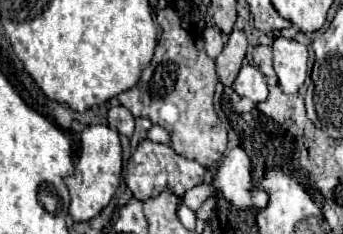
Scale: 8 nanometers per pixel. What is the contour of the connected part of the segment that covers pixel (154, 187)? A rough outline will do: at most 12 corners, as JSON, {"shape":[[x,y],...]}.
{"shape":[[144,139],[126,167],[140,201],[184,197],[206,169],[170,145]]}

